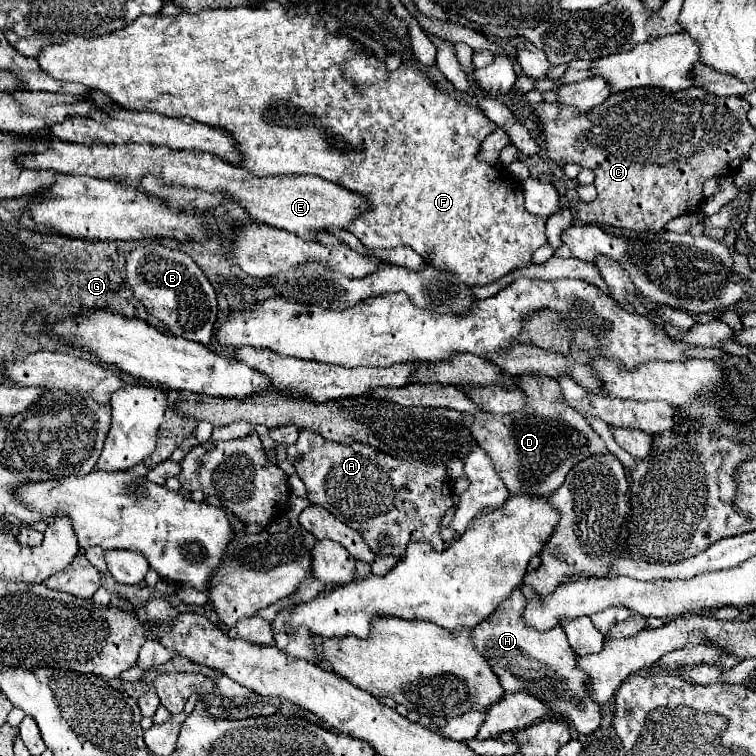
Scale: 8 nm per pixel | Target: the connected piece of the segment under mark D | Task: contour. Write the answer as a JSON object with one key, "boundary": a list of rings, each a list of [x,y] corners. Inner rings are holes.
{"boundary":[[[518,375],[520,387],[528,395],[528,409],[520,413],[494,415],[476,413],[468,425],[478,445],[490,455],[498,477],[512,497],[548,497],[562,483],[568,471],[588,455],[606,455],[608,449],[586,419],[564,405],[556,379],[546,375]]]}

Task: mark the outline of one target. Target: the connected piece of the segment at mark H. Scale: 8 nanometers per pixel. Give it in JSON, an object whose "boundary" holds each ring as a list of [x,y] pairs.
{"boundary":[[[514,589],[502,605],[488,615],[480,625],[472,629],[472,641],[476,649],[490,661],[506,693],[526,691],[528,695],[544,701],[552,717],[572,721],[574,729],[582,735],[592,733],[600,727],[604,711],[602,705],[592,701],[586,687],[588,675],[578,667],[578,657],[566,641],[562,627],[550,631],[536,631],[524,625],[522,611],[526,599],[520,589]]]}

